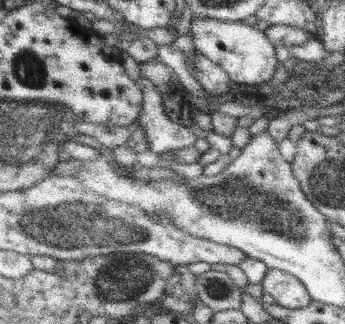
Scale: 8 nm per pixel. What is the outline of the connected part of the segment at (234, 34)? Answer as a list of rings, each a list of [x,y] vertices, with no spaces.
[[[193,17],[188,32],[196,50],[218,64],[229,76],[233,84],[262,88],[272,81],[279,61],[275,56],[275,45],[264,31],[245,21],[222,21],[216,18]]]

